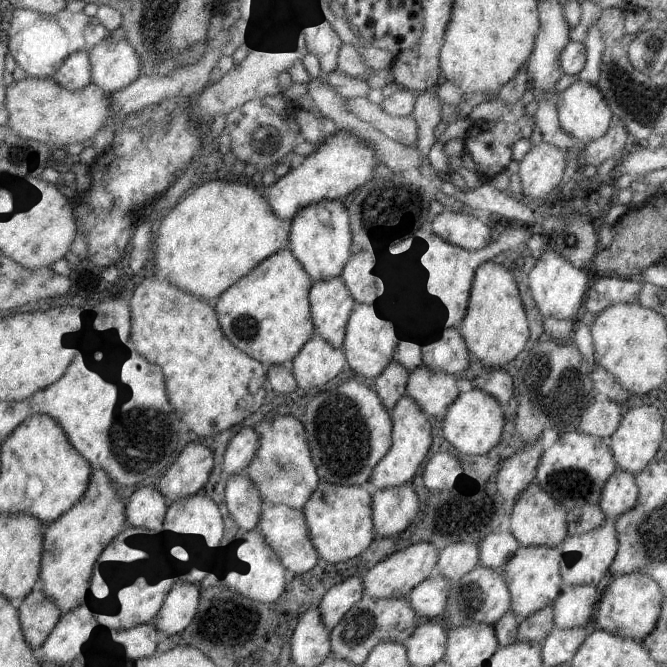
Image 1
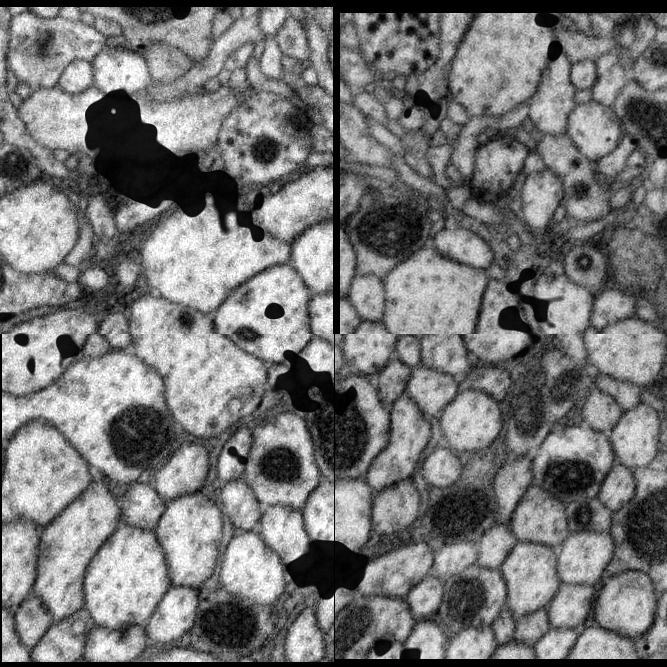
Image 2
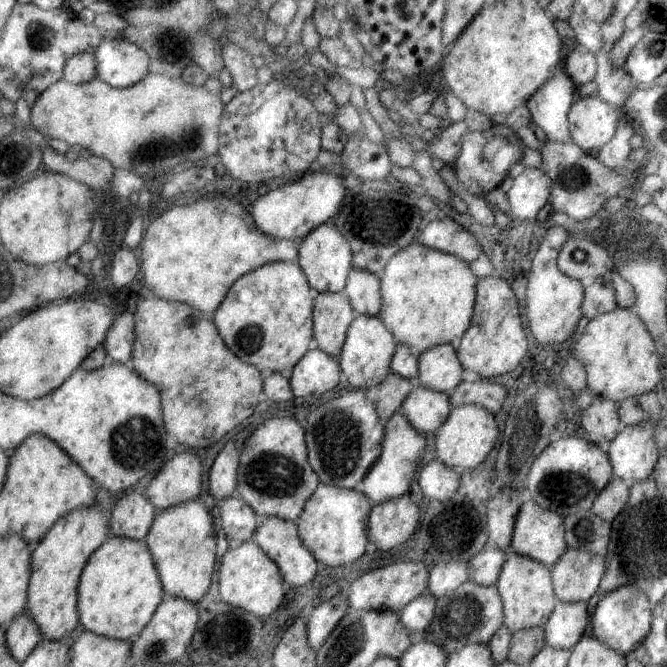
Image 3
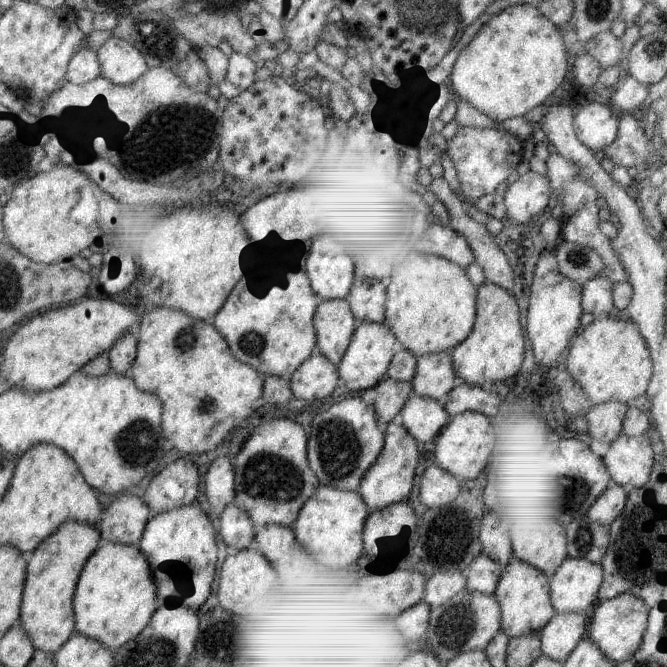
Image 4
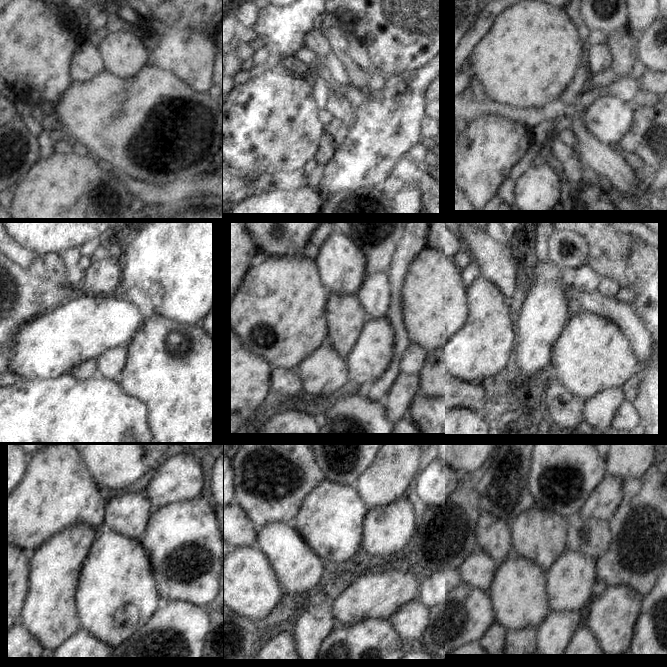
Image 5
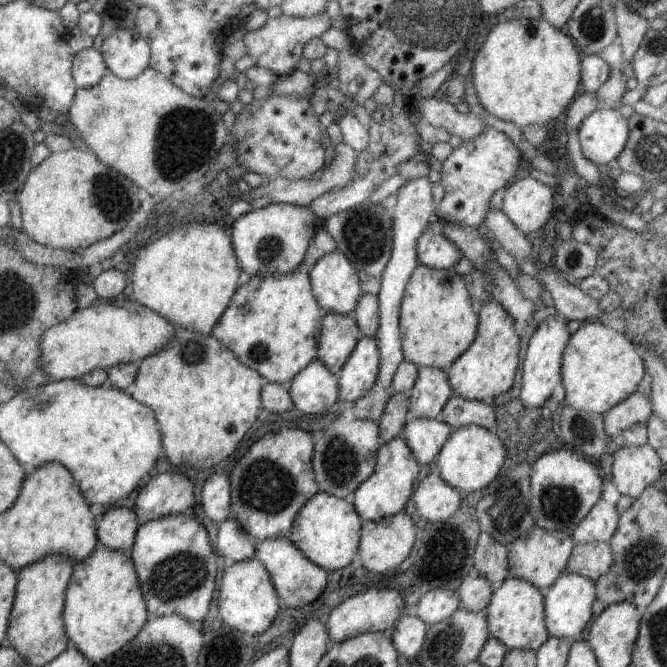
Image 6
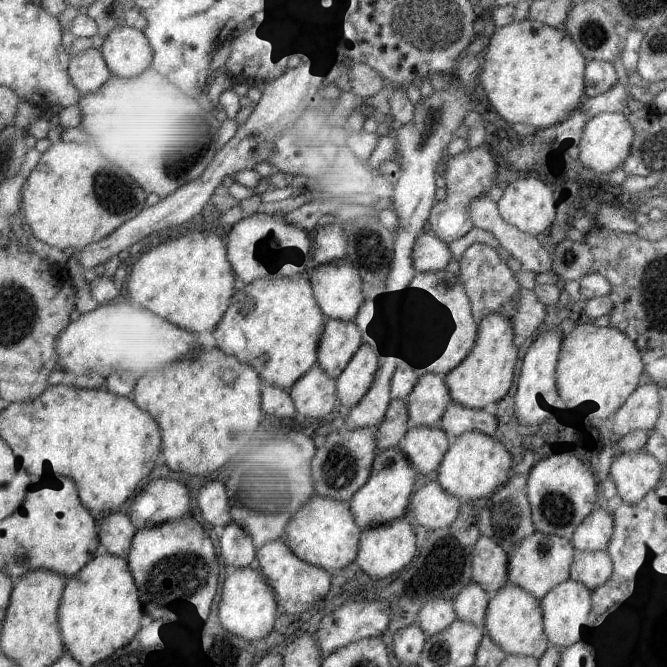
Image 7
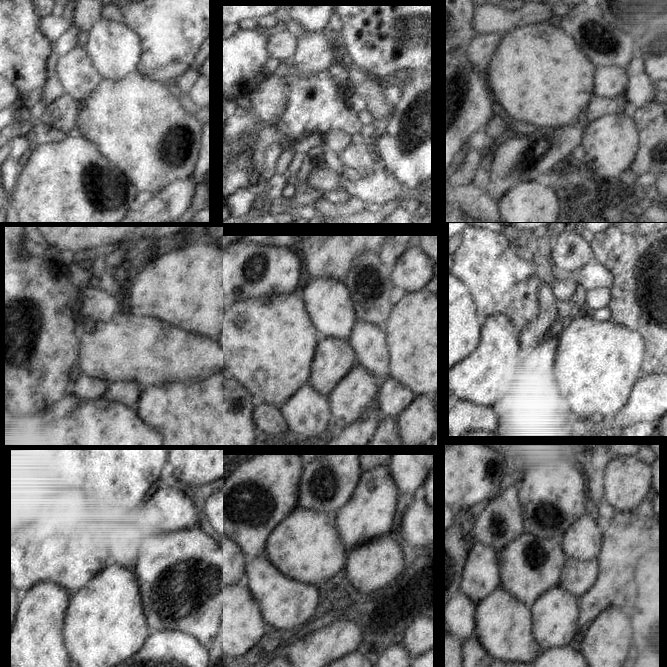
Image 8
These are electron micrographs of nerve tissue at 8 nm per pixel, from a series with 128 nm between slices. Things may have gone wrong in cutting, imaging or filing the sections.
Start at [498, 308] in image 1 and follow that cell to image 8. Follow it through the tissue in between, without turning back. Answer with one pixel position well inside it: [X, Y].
[485, 377]

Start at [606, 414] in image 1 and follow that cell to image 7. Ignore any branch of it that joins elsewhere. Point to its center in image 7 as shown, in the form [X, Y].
[640, 411]

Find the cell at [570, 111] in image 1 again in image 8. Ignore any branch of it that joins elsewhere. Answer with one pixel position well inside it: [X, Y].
[609, 144]

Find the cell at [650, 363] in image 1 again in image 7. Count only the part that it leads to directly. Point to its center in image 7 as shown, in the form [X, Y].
[597, 369]

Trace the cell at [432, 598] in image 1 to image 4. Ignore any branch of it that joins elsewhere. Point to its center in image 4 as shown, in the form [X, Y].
[412, 624]

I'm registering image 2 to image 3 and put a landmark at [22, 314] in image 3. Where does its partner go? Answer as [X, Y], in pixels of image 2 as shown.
[21, 321]

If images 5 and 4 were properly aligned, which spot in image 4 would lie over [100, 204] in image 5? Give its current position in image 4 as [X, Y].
[100, 209]

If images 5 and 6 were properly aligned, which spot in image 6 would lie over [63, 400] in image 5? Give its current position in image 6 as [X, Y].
[74, 403]

